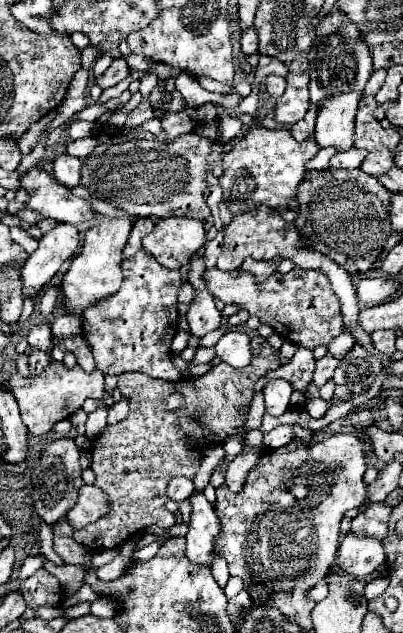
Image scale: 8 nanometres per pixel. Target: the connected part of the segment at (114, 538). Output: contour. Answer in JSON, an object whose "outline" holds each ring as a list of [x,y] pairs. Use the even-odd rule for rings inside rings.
{"outline":[[[254,336],[250,340],[250,350],[252,350],[252,362],[244,368],[232,368],[232,366],[220,362],[218,366],[212,366],[204,376],[186,378],[182,382],[166,382],[166,380],[158,380],[158,378],[148,378],[142,372],[120,376],[118,390],[122,392],[124,398],[128,398],[130,414],[122,422],[104,428],[104,432],[98,438],[94,438],[94,442],[92,442],[92,464],[90,464],[94,474],[96,474],[94,484],[108,496],[110,510],[108,510],[108,514],[100,516],[90,526],[74,530],[74,540],[78,544],[88,548],[90,552],[102,552],[102,550],[108,550],[108,548],[116,548],[126,538],[144,530],[146,526],[156,524],[156,526],[168,530],[176,524],[174,514],[170,514],[164,506],[164,502],[168,500],[166,486],[174,476],[194,478],[194,474],[198,472],[198,462],[202,458],[202,452],[198,452],[192,442],[196,442],[198,448],[204,448],[206,444],[222,444],[228,436],[232,436],[236,432],[242,432],[246,416],[240,418],[238,408],[252,400],[254,382],[260,376],[264,376],[268,370],[280,366],[280,362],[274,356],[274,348],[266,342],[266,338]],[[170,392],[182,392],[184,394],[184,406],[176,412],[166,410],[164,404],[162,404],[164,396],[168,396]]]}

